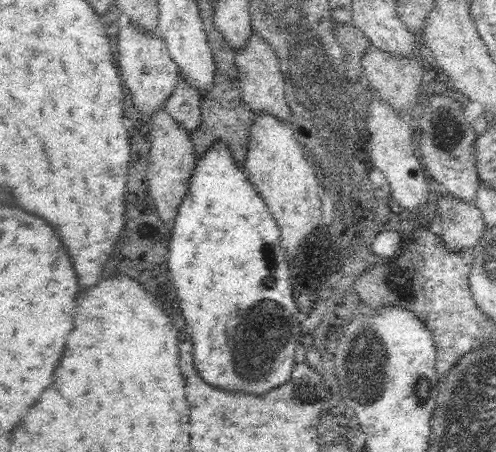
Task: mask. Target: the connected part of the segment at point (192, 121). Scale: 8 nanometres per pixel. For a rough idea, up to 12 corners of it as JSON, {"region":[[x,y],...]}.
{"region":[[180,76],[165,109],[188,133],[201,125],[201,94]]}

